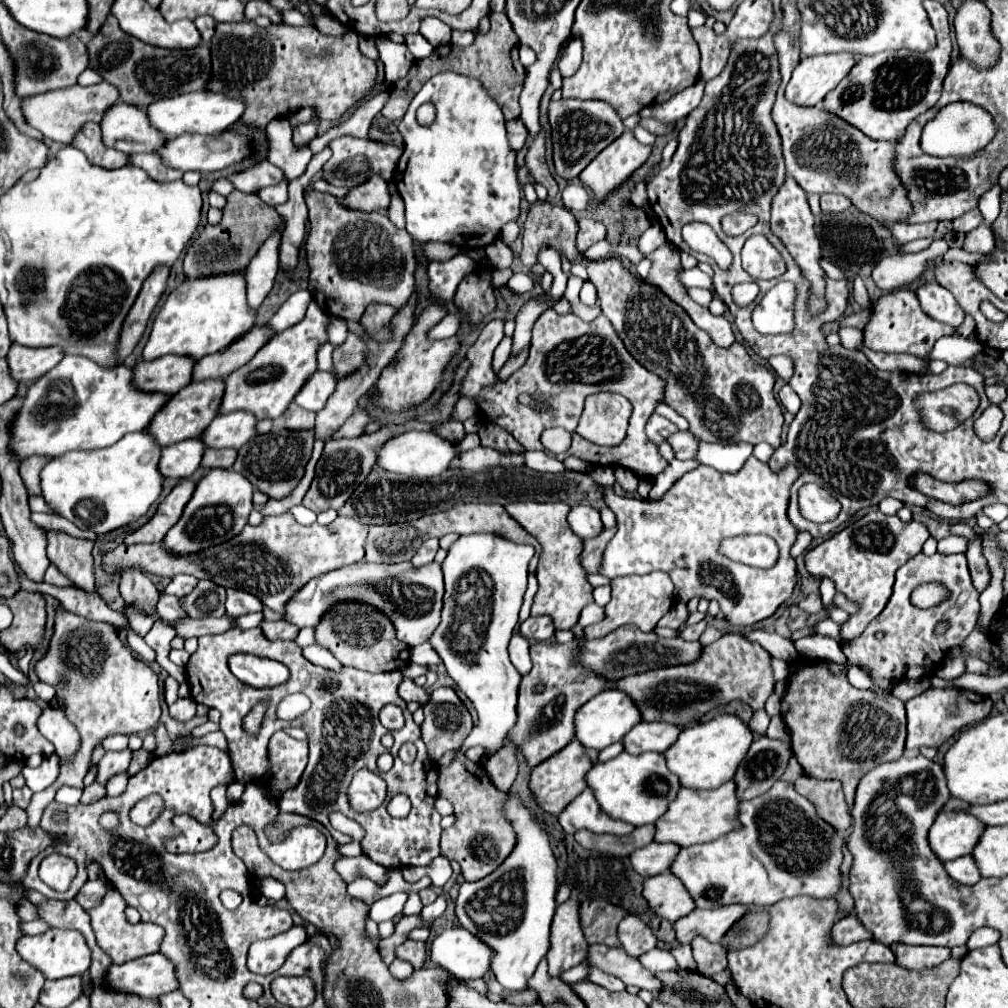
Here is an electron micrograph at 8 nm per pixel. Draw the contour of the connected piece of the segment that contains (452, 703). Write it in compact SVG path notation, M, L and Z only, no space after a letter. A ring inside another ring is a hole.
M437 687L423 709L423 741L429 757L437 761L445 751L461 747L473 727L471 715L451 687Z

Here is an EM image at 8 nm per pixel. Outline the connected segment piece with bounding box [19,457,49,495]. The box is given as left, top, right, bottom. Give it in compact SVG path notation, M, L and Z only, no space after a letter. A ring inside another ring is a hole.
M31 457L31 459L25 459L23 465L19 467L19 473L27 485L27 489L33 493L33 495L41 495L41 487L39 487L39 471L45 467L49 459L39 459L39 457Z

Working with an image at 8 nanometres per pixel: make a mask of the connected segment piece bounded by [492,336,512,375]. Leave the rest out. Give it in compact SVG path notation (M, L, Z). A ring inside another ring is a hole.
M505 336L495 349L492 365L493 370L495 371L495 373L497 373L497 375L501 370L501 368L503 367L503 365L505 364L505 362L507 361L507 359L509 358L511 348L512 348L512 336L510 337Z

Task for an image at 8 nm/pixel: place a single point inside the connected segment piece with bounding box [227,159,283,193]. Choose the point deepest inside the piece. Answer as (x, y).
(263, 173)

